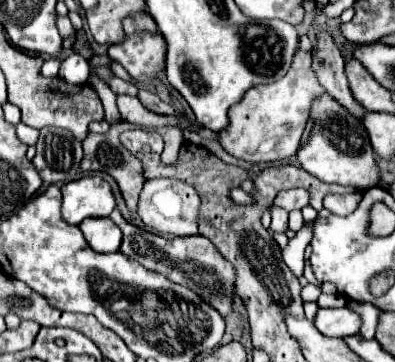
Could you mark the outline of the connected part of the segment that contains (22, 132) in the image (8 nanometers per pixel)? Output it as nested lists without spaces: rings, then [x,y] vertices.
[[[18,124],[18,126],[16,126],[16,134],[18,134],[20,142],[24,142],[24,144],[28,144],[28,146],[36,144],[36,140],[38,140],[38,130],[36,130],[36,128],[30,128],[30,126],[26,126],[26,124]]]

